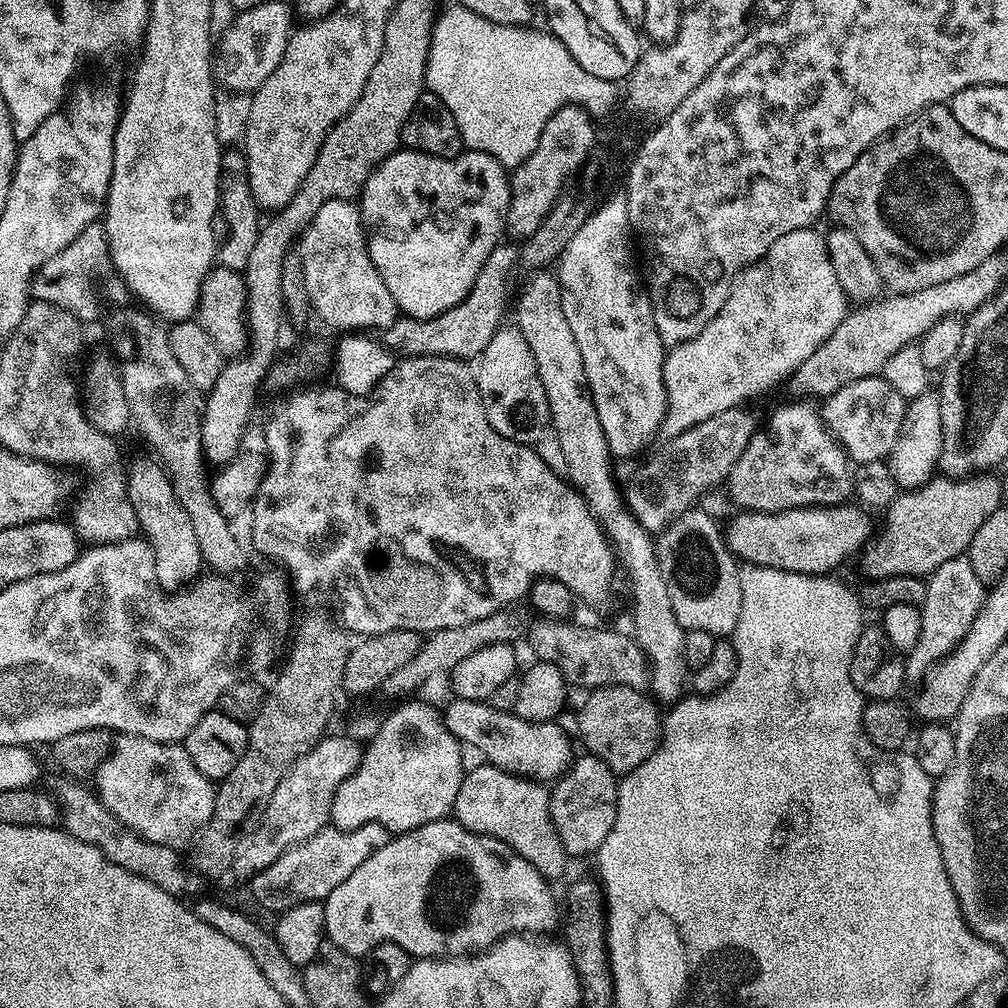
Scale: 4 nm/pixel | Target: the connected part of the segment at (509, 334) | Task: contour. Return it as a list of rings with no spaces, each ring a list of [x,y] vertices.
[[[516,326],[508,327],[500,327],[486,350],[480,353],[480,369],[477,372],[475,369],[474,379],[480,392],[480,405],[492,429],[502,434],[502,438],[531,445],[545,435],[550,424],[546,392],[526,338]]]

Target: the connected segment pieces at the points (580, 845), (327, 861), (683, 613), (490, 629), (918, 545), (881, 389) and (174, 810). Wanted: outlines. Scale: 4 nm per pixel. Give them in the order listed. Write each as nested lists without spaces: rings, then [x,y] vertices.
[[[577,755],[570,767],[551,785],[548,801],[558,838],[569,857],[591,857],[606,842],[618,814],[618,776],[598,757]]]
[[[380,824],[358,826],[347,832],[341,828],[326,826],[318,834],[306,838],[301,844],[295,844],[286,850],[266,870],[252,877],[250,887],[252,896],[264,908],[269,908],[272,914],[279,914],[293,904],[304,904],[308,900],[323,902],[334,890],[334,886],[342,886],[374,850],[386,846],[390,838],[387,828]]]
[[[689,510],[674,517],[668,527],[655,537],[654,543],[658,566],[662,570],[662,582],[666,582],[670,606],[674,606],[674,614],[682,627],[685,630],[706,630],[706,634],[717,638],[731,637],[732,631],[738,626],[738,614],[742,610],[741,565],[724,543],[721,525],[701,510]]]
[[[505,606],[499,608],[494,614],[486,618],[478,618],[478,622],[466,622],[466,626],[450,626],[446,630],[427,633],[426,639],[421,643],[418,654],[406,662],[406,666],[401,666],[399,670],[394,670],[390,678],[386,678],[382,685],[382,692],[388,696],[400,696],[396,698],[408,698],[416,692],[431,676],[436,676],[439,672],[451,673],[451,670],[462,658],[468,658],[474,650],[482,650],[482,646],[487,644],[512,644],[516,640],[523,641],[529,629],[530,617],[520,609],[520,606]]]
[[[991,471],[966,476],[936,474],[920,488],[904,490],[883,513],[884,525],[865,543],[860,564],[868,580],[895,576],[927,577],[942,562],[964,556],[978,526],[1001,507],[1000,480]]]
[[[883,375],[867,376],[842,386],[822,404],[824,424],[857,465],[888,458],[904,421],[906,398],[884,381]]]
[[[120,734],[115,737],[116,745],[111,745],[108,754],[94,771],[94,791],[101,804],[129,828],[155,844],[165,844],[171,848],[180,843],[191,841],[200,829],[208,823],[210,814],[214,814],[216,788],[213,781],[203,776],[194,766],[190,754],[179,743],[163,744],[150,738]]]

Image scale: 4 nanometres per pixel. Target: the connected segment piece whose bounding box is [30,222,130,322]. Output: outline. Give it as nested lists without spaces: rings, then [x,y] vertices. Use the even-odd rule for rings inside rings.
[[[103,223],[86,226],[66,250],[46,261],[32,278],[30,296],[33,301],[53,303],[75,315],[80,322],[98,319],[104,312],[104,304],[124,304],[130,300],[128,287],[108,255],[108,238]]]

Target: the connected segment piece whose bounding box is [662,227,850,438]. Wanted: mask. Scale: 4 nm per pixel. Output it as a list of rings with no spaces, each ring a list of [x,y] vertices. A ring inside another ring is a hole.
[[[811,227],[782,234],[782,238],[771,244],[753,264],[736,273],[731,281],[732,289],[728,297],[723,297],[716,317],[693,340],[667,349],[664,389],[668,395],[668,409],[664,411],[662,425],[665,437],[677,436],[698,422],[706,422],[706,418],[714,418],[714,414],[741,407],[747,396],[756,396],[774,387],[779,380],[780,383],[787,381],[792,372],[838,330],[838,322],[850,311],[850,301],[842,290],[842,282],[838,282],[838,274],[834,274],[828,241],[816,231]]]

